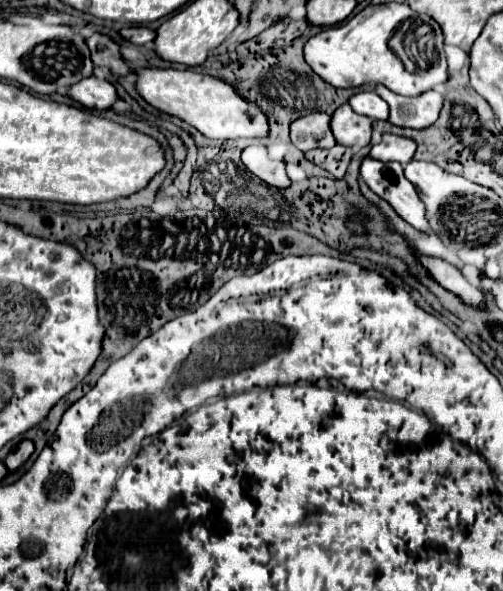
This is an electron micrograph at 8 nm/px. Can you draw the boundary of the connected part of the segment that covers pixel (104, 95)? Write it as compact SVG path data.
M87 77L81 79L77 85L71 85L67 95L81 103L83 107L89 109L107 109L117 101L117 93L115 87L103 79L95 79L95 77Z

